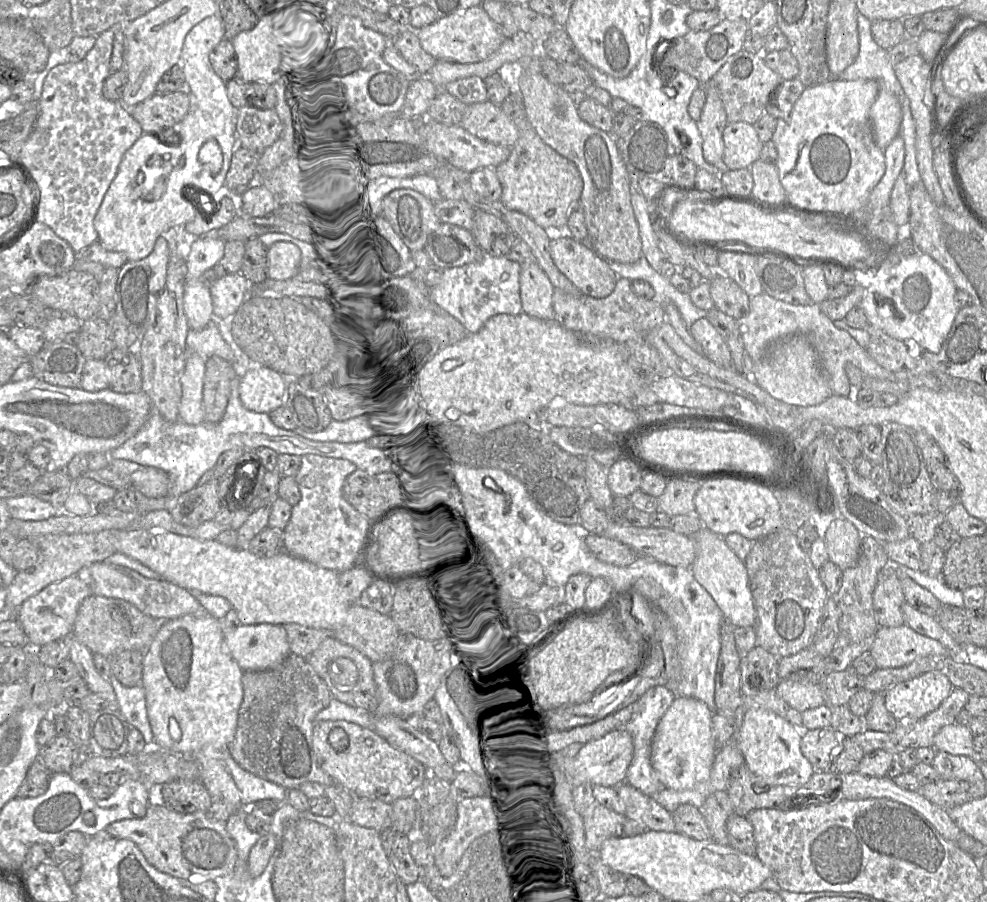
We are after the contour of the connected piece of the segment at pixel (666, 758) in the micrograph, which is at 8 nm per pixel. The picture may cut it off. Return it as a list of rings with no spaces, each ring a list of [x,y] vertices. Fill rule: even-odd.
[[[677,696],[660,719],[652,739],[651,764],[666,788],[686,790],[709,778],[716,756],[711,730],[713,713],[701,700]]]

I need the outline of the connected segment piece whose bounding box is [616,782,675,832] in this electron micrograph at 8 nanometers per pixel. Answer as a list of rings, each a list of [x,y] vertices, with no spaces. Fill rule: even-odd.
[[[624,782],[616,787],[623,815],[641,824],[647,830],[675,832],[675,823],[670,812],[652,797]]]

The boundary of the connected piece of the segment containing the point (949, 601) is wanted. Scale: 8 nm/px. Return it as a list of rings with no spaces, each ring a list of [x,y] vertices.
[[[895,565],[898,574],[906,575],[929,590],[942,605],[964,607],[963,592],[950,588],[942,577],[932,577],[921,570],[913,570],[905,565]]]

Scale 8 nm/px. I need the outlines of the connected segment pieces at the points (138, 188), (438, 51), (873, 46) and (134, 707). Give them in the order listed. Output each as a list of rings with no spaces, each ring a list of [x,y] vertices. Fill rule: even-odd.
[[[220,15],[205,18],[187,35],[180,67],[190,106],[183,120],[172,127],[180,135],[180,144],[168,145],[157,134],[143,133],[125,152],[94,218],[98,242],[105,249],[124,253],[130,261],[143,259],[153,251],[160,235],[181,231],[194,218],[196,206],[198,210],[201,206],[194,196],[194,188],[203,188],[201,192],[206,193],[211,201],[225,193],[226,176],[238,147],[238,109],[228,98],[226,82],[214,72],[209,61],[210,52],[223,39],[225,29]],[[210,139],[219,143],[223,154],[222,167],[217,173],[212,173],[198,158],[201,146]],[[184,188],[190,200],[182,195]]]
[[[478,5],[437,19],[433,24],[416,30],[422,48],[437,62],[471,64],[483,61],[494,53],[504,38],[484,9]]]
[[[857,13],[859,53],[855,61],[840,75],[842,80],[871,79],[879,83],[879,90],[885,89],[898,97],[902,109],[903,89],[898,81],[889,49],[880,47],[871,34],[871,20]]]
[[[113,675],[110,676],[109,681],[116,695],[118,710],[123,718],[131,727],[141,732],[148,748],[156,748],[148,719],[146,695],[143,686],[126,687]]]

